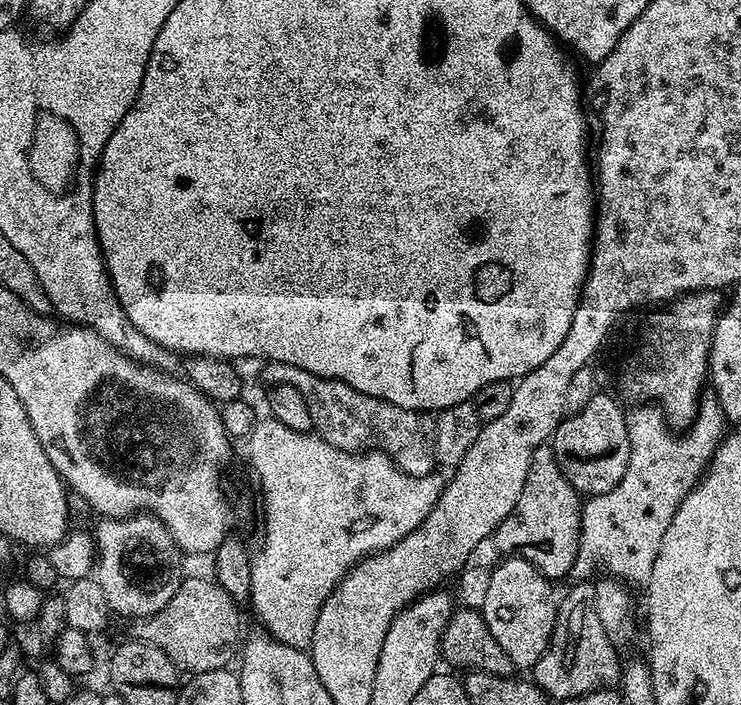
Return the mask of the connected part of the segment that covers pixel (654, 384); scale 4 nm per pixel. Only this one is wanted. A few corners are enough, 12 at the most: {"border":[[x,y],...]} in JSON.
{"border":[[716,290],[654,313],[620,372],[669,429],[696,419],[722,311]]}

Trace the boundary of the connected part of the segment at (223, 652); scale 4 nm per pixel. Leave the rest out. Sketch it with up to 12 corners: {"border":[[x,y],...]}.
{"border":[[215,579],[180,581],[135,635],[181,673],[227,669],[238,602]]}

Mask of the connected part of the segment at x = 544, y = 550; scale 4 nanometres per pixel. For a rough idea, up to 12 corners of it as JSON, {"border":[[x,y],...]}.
{"border":[[548,444],[530,458],[496,548],[556,582],[580,545],[582,497]]}

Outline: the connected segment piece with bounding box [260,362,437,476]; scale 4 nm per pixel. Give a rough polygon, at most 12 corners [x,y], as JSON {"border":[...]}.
{"border":[[263,366],[265,385],[306,398],[315,435],[433,475],[436,417],[302,366]]}

